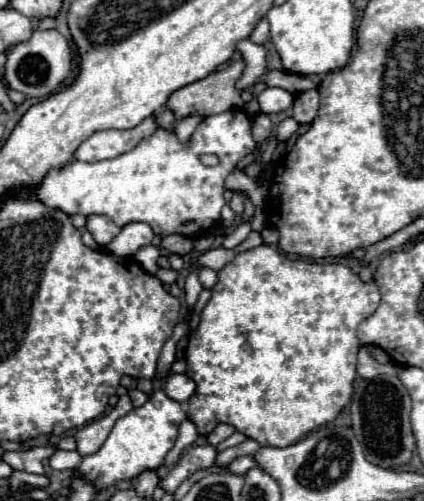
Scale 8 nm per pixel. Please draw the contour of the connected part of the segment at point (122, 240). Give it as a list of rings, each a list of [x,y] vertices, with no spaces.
[[[128,223],[120,231],[120,235],[108,245],[108,251],[116,256],[130,256],[143,246],[150,245],[154,239],[154,231],[148,223]]]

